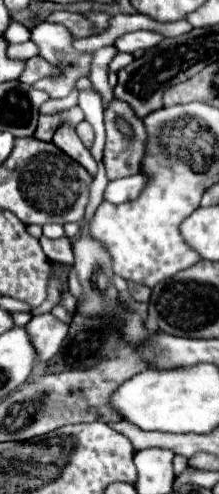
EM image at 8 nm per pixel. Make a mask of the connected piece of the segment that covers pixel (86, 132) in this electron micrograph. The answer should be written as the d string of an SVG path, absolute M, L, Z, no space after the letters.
M80 121L80 125L76 125L76 133L82 139L82 143L90 149L92 143L94 143L94 129L92 129L92 125L88 121Z

